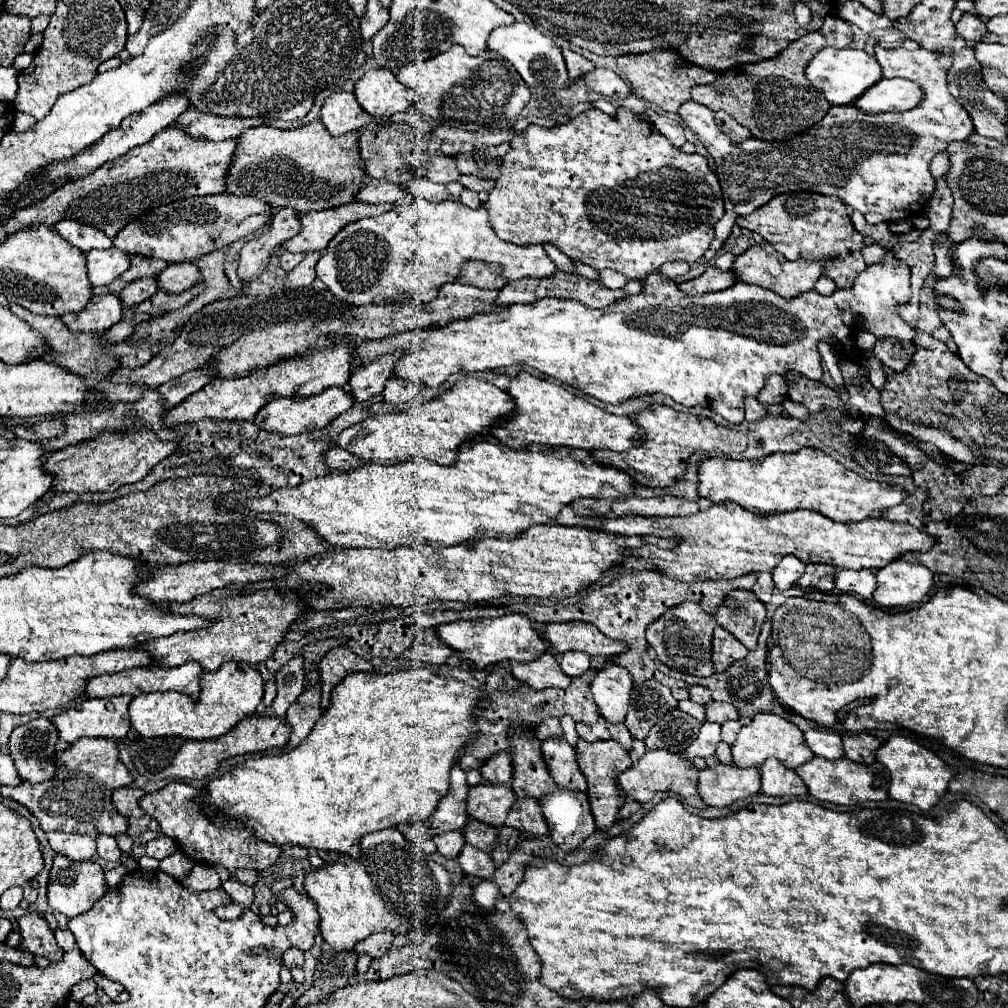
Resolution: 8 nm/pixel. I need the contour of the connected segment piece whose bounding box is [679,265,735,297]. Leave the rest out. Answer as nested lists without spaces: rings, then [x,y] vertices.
[[[709,265],[701,277],[691,279],[687,283],[681,283],[679,289],[685,291],[689,297],[695,297],[695,295],[707,293],[707,291],[721,291],[721,289],[727,289],[733,285],[735,285],[733,283],[733,271],[719,269],[717,265]]]

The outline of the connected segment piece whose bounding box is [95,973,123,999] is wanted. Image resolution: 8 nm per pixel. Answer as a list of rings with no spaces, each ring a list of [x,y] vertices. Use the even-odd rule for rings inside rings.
[[[99,973],[95,975],[95,981],[97,981],[97,985],[105,991],[105,995],[109,997],[109,999],[115,999],[119,993],[123,993],[123,985],[121,983],[115,983],[115,981],[109,981],[109,979],[105,979],[105,977],[101,977]]]

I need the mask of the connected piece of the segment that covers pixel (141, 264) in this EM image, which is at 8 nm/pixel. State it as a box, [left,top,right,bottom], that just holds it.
[121,255,167,283]

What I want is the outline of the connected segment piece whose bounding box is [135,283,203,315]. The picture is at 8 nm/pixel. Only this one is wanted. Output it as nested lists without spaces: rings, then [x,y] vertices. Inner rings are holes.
[[[201,283],[193,285],[191,289],[179,293],[179,295],[173,295],[173,293],[165,293],[165,291],[157,291],[151,299],[139,303],[135,307],[135,311],[139,313],[153,313],[153,315],[161,315],[161,313],[167,313],[167,311],[175,311],[175,309],[181,309],[185,307],[191,299],[197,297],[197,293],[201,293],[203,287]]]

